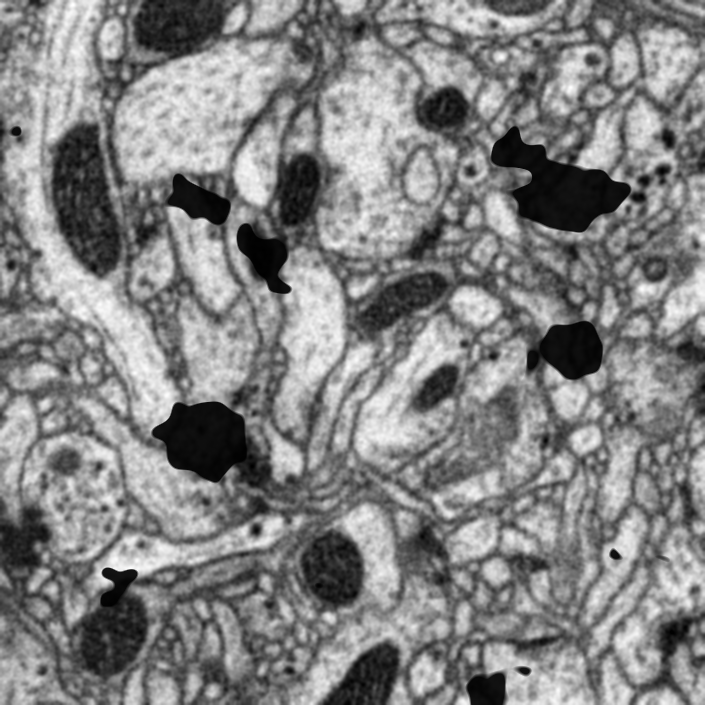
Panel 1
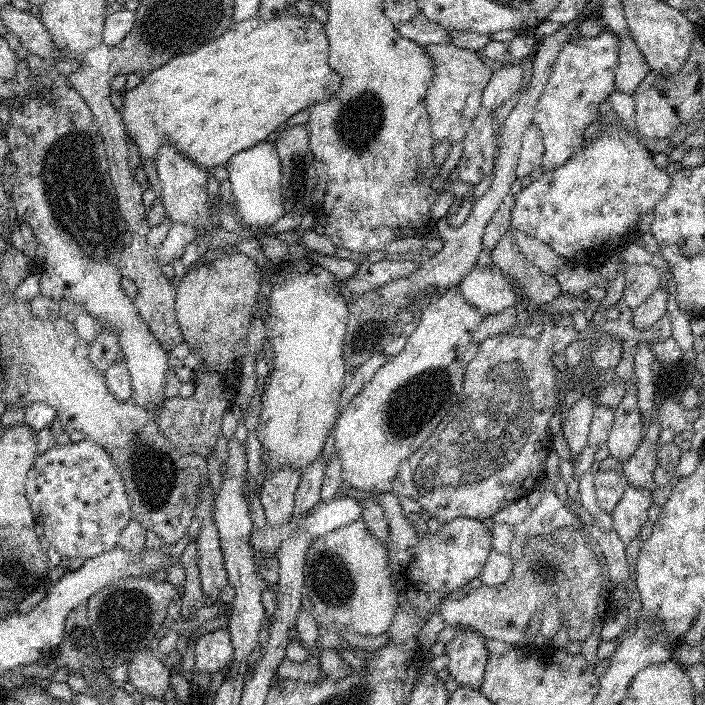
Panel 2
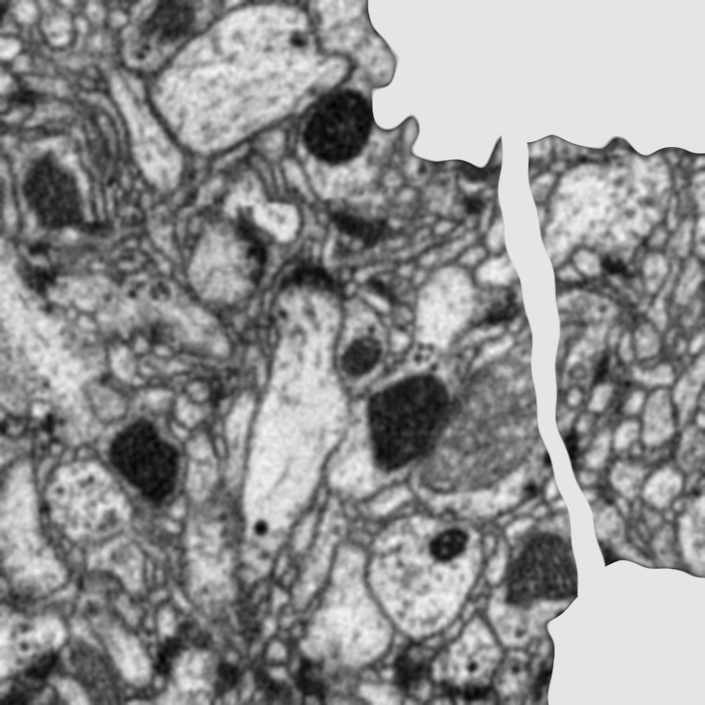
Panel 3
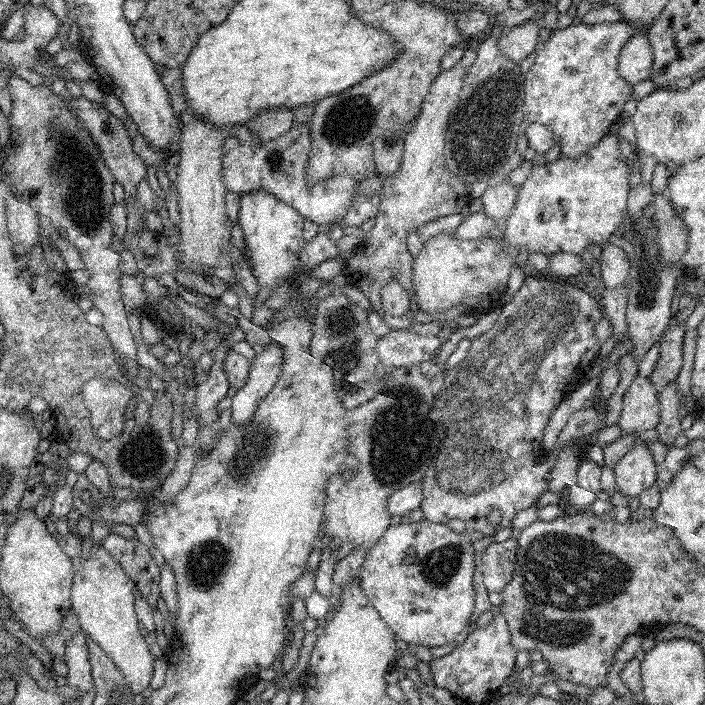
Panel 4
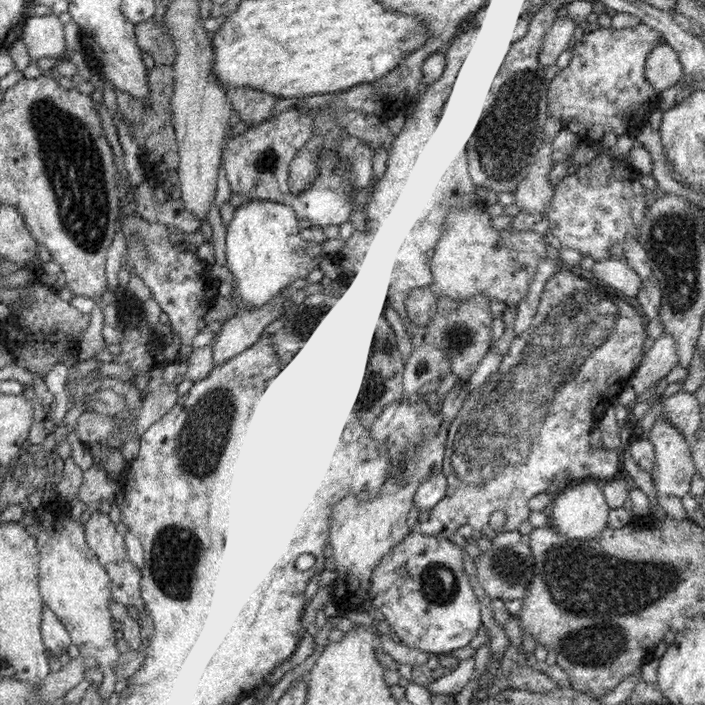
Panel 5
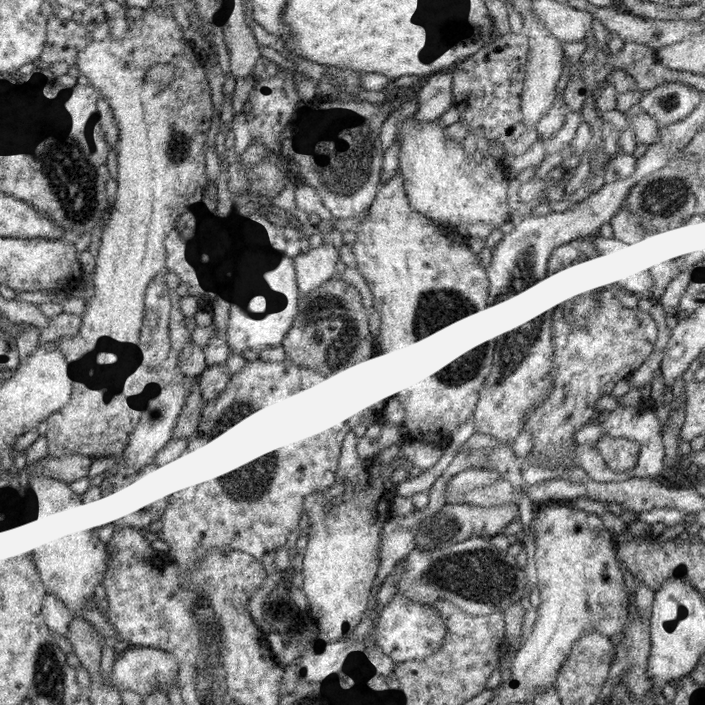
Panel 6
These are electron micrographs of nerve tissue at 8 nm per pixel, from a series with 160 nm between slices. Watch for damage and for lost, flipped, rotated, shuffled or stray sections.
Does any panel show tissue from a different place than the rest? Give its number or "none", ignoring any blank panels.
none

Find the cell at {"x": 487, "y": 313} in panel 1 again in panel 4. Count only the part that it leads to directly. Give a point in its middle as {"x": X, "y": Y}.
{"x": 567, "y": 205}

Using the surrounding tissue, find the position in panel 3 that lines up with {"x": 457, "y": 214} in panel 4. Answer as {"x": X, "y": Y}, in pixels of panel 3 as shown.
{"x": 462, "y": 222}

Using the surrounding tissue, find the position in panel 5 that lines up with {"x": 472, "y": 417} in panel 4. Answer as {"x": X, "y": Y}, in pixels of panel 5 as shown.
{"x": 496, "y": 429}

